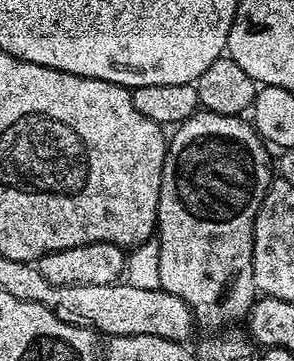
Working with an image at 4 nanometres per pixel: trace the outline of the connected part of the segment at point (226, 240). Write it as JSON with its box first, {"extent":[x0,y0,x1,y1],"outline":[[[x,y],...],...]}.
{"extent":[156,110,274,329],"outline":[[[197,110],[189,120],[175,125],[173,132],[176,133],[173,136],[171,133],[167,141],[168,153],[164,155],[156,211],[160,287],[190,306],[201,329],[224,328],[235,320],[243,321],[258,296],[252,265],[254,222],[268,185],[274,179],[274,168],[270,160],[268,164],[269,149],[264,140],[252,124],[239,115]]]}

